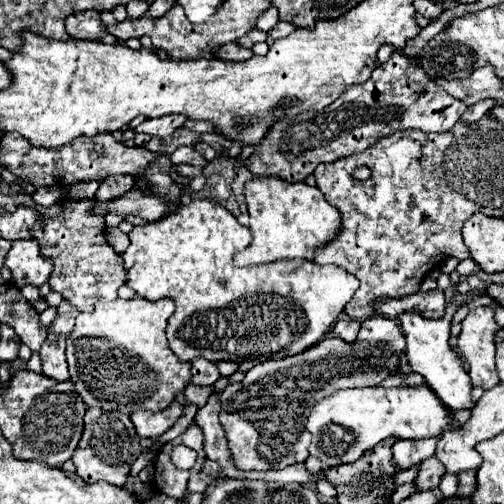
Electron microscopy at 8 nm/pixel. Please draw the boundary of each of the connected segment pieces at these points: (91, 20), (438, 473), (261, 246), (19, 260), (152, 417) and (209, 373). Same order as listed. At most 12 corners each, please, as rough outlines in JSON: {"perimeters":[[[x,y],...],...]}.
{"perimeters":[[[75,12],[65,18],[71,38],[99,40],[107,30],[99,12]],[[435,458],[421,462],[417,492],[437,488],[445,466]],[[245,184],[237,266],[311,260],[341,228],[317,186]],[[33,238],[13,242],[5,258],[17,288],[41,286],[51,264]],[[181,404],[165,412],[139,410],[129,418],[141,438],[165,434],[183,414]],[[197,358],[193,384],[211,386],[221,378],[217,364]]]}

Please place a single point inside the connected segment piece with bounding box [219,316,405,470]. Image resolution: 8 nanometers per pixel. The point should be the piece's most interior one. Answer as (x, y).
(263, 416)

